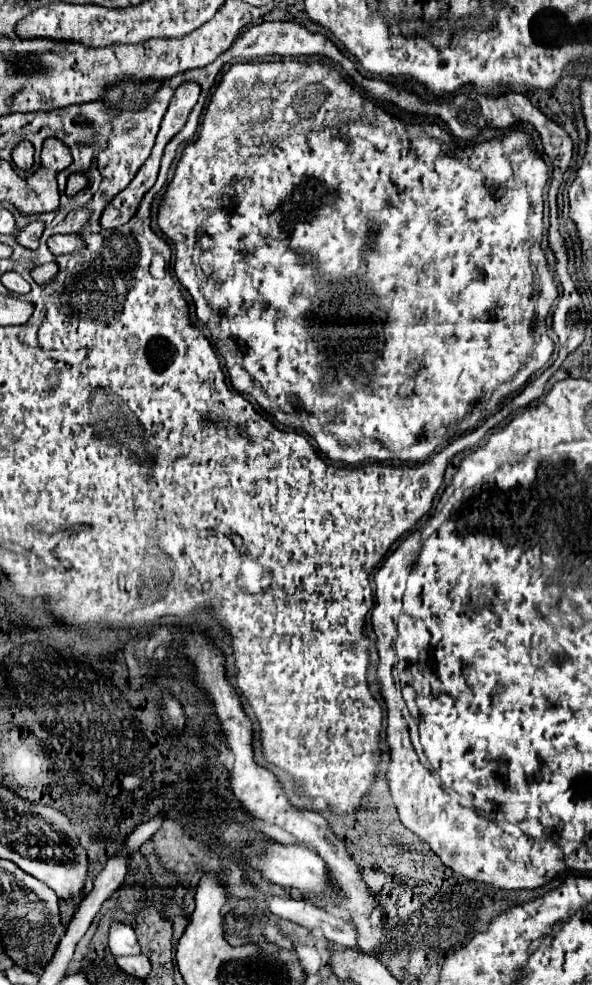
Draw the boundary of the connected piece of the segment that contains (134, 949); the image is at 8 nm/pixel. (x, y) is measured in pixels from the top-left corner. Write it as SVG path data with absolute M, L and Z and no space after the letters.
M113 922L109 926L109 948L113 956L131 956L141 952L133 928L123 922Z

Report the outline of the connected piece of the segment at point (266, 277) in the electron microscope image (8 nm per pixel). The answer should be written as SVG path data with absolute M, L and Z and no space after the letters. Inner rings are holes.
M285 60L267 64L233 64L229 72L223 74L207 106L199 138L183 150L175 176L159 206L157 224L175 244L175 274L193 296L197 318L213 332L211 336L215 348L225 358L231 384L237 392L255 398L257 404L265 412L273 414L281 424L309 434L317 442L319 450L331 460L343 460L347 464L367 458L381 462L419 462L491 416L495 406L499 406L511 392L521 390L523 384L527 384L527 380L541 370L553 354L553 342L547 336L547 326L535 326L535 316L547 316L541 314L541 310L549 310L557 298L557 288L541 250L543 195L549 168L537 152L531 150L529 136L523 132L511 132L507 136L475 144L471 146L475 148L471 152L471 148L455 146L449 132L441 130L437 124L403 122L385 112L371 98L359 120L341 124L345 122L345 116L351 120L349 100L351 104L359 104L359 100L355 100L355 92L351 92L351 84L347 84L333 66L321 62L305 64ZM235 160L245 160L237 166L237 176ZM355 288L367 288L371 296L359 296ZM351 296L359 296L359 308L347 308L347 304L351 304ZM343 308L347 308L347 312L355 312L355 316L347 320L347 316L343 316ZM533 344L535 360L529 360Z

